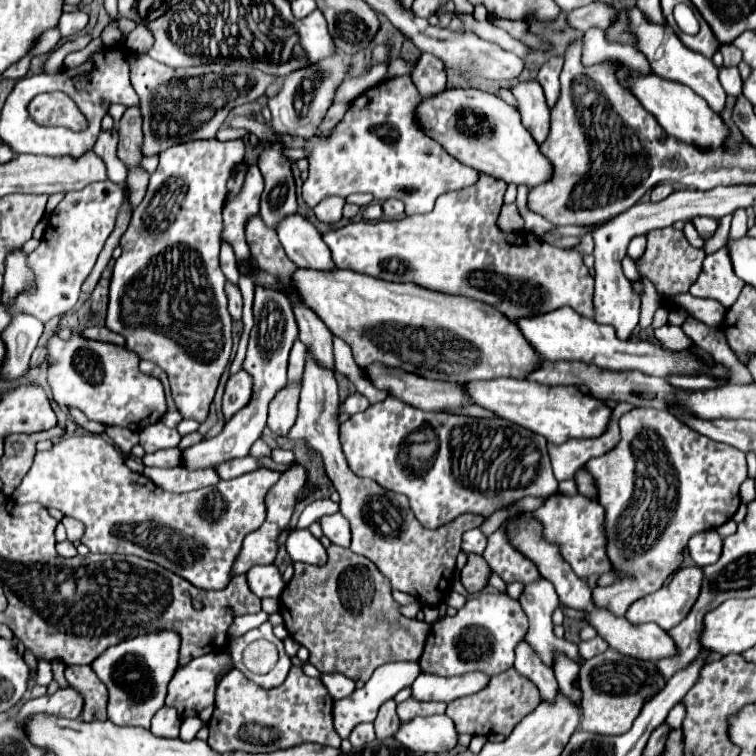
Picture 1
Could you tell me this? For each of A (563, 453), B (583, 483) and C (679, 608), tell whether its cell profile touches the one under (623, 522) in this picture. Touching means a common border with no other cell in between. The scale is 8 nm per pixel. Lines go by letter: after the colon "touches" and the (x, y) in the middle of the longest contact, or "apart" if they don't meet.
A: touches (611, 448)
B: touches (594, 480)
C: touches (650, 592)

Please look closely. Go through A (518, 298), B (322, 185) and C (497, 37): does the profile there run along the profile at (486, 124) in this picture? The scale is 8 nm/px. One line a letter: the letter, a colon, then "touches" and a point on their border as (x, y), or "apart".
A: touches (494, 176)
B: touches (438, 142)
C: apart

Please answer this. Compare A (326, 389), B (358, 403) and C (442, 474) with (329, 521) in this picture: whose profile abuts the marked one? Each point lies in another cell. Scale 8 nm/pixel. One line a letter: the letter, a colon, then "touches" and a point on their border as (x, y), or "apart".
A: touches (349, 527)
B: apart
C: apart

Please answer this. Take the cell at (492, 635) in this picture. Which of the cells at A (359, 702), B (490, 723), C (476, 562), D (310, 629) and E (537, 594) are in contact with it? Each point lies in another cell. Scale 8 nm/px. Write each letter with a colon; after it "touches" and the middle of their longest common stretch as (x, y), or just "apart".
A: touches (419, 665)
B: touches (502, 671)
C: touches (478, 593)
D: touches (425, 642)
E: touches (525, 617)

